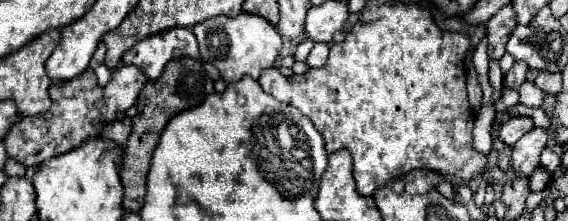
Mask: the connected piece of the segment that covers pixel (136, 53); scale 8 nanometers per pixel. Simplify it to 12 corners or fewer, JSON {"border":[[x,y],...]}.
{"border":[[189,27],[139,41],[123,63],[149,81],[179,57],[201,61]]}

